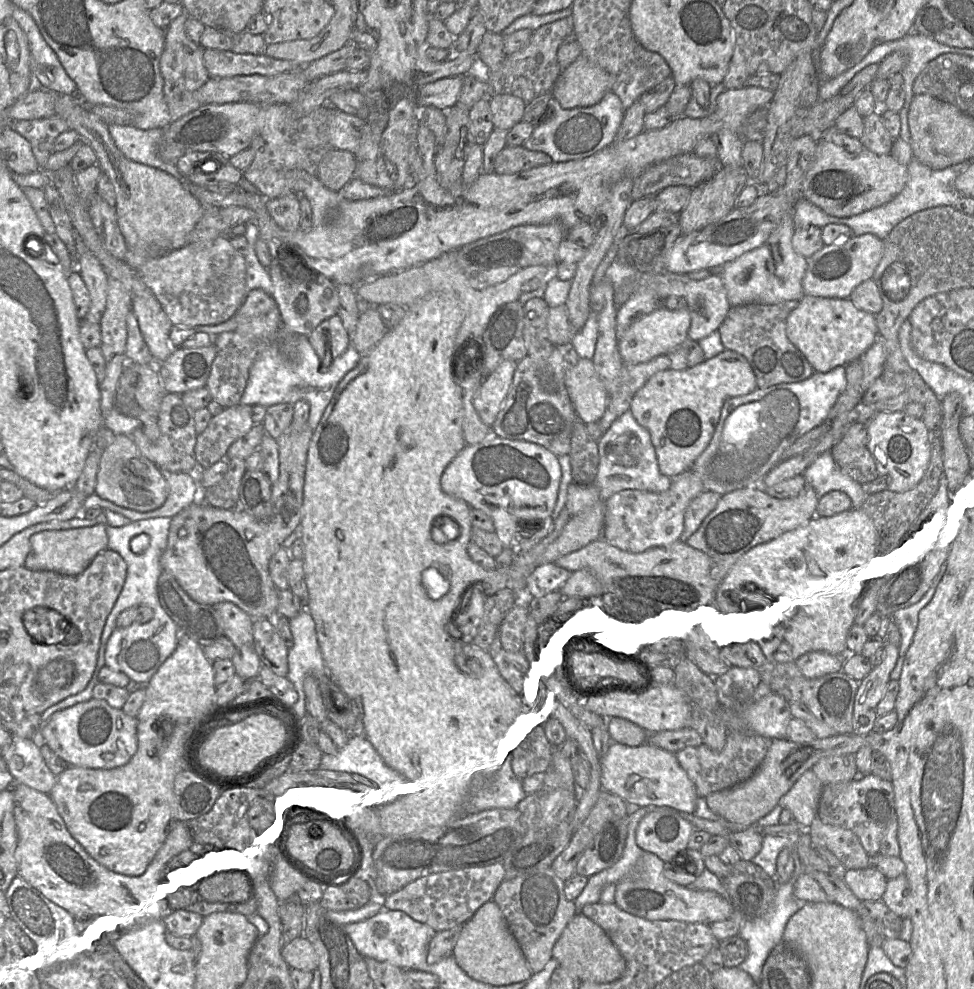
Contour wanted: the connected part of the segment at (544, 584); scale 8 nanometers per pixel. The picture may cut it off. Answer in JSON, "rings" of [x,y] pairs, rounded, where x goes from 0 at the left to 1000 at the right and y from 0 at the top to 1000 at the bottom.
{"rings":[[[570,569],[553,571],[541,584],[541,602],[554,605],[574,598],[585,583],[586,578]]]}

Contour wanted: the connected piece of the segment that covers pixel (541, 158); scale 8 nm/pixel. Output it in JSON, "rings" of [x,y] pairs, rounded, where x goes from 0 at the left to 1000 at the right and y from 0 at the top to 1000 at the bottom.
{"rings":[[[521,147],[509,157],[506,164],[506,174],[529,176],[566,164],[568,164],[566,159],[559,154],[546,153],[537,147]]]}

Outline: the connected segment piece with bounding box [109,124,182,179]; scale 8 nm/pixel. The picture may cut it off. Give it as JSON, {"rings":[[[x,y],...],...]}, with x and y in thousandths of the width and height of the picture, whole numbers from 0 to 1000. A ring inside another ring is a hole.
{"rings":[[[112,126],[117,145],[129,160],[187,181],[181,167],[168,164],[162,157],[162,148],[168,131],[168,129],[146,131],[137,126]]]}

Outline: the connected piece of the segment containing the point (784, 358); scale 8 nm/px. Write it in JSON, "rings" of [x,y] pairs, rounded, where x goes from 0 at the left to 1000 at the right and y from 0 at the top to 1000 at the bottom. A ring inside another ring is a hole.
{"rings":[[[810,303],[799,307],[769,306],[751,309],[737,332],[744,353],[760,357],[769,366],[778,392],[821,386],[837,377],[828,360],[807,338],[808,321],[819,307],[820,304]]]}

